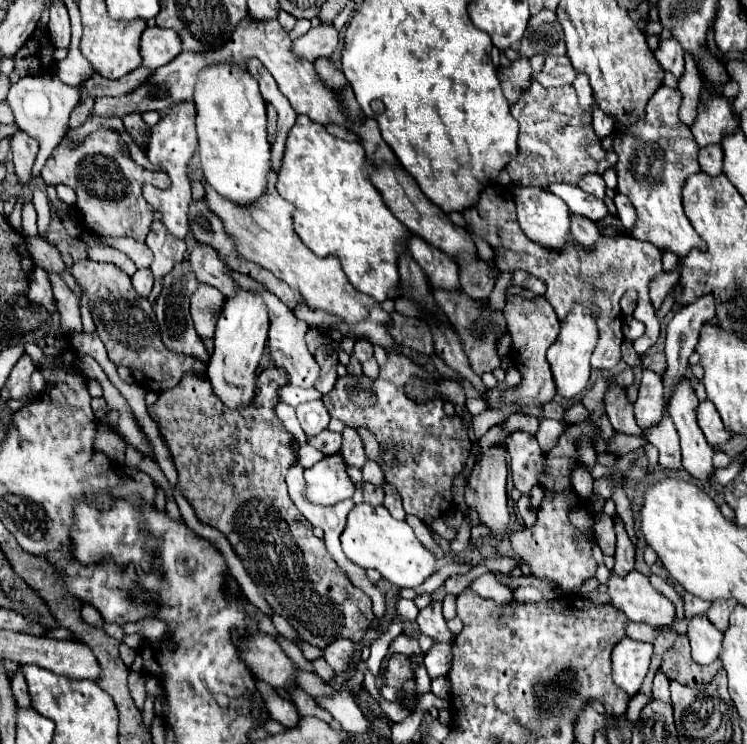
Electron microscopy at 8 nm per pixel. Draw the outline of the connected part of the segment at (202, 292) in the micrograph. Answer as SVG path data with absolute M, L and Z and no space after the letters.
M203 283L198 285L194 295L190 297L190 315L196 333L202 339L210 339L214 336L214 327L222 303L224 303L224 295L218 289Z

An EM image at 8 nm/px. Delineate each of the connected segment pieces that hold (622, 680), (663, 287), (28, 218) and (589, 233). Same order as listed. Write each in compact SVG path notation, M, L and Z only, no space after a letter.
M622 639L612 651L612 679L614 685L624 689L630 697L640 691L640 685L648 673L652 657L652 645L634 639Z
M678 263L678 267L674 271L668 271L668 273L660 273L658 277L654 277L652 285L650 285L650 299L652 299L652 305L654 309L658 311L658 307L662 305L664 297L668 295L668 291L678 283L680 277L681 264Z
M31 201L26 202L23 206L22 228L25 236L38 236L37 213Z
M582 215L570 217L570 231L572 231L572 235L576 235L576 239L584 247L594 245L598 241L598 235L600 235L598 225L594 221L586 221L586 217L582 217Z

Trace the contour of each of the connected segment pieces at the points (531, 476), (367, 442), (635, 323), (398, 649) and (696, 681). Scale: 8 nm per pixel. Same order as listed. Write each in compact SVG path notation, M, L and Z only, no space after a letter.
M514 431L506 439L506 449L510 455L510 469L514 487L528 495L532 487L540 485L540 477L544 475L546 455L540 449L534 435L526 431Z
M358 428L357 431L363 440L368 459L376 461L380 466L384 466L386 464L384 455L374 435L365 428Z
M628 316L623 318L622 330L624 337L633 342L644 334L645 325L632 316Z
M402 633L393 641L392 645L390 645L388 654L382 660L381 667L383 667L383 670L386 669L388 665L388 660L394 653L414 653L414 655L418 656L422 652L418 645L418 642L415 639L408 637L408 635L406 635L405 633Z
M686 639L676 641L674 647L664 653L660 671L668 679L674 679L674 681L678 681L682 685L690 685L690 687L700 687L702 683L708 683L710 679L716 677L714 667L708 669L708 673L704 673L704 667L694 663L694 659L690 657L690 643Z

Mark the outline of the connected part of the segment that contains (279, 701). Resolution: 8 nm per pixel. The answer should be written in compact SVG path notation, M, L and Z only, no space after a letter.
M255 679L257 691L264 698L271 718L280 722L286 728L294 728L300 719L298 710L294 703L279 697L272 686Z

